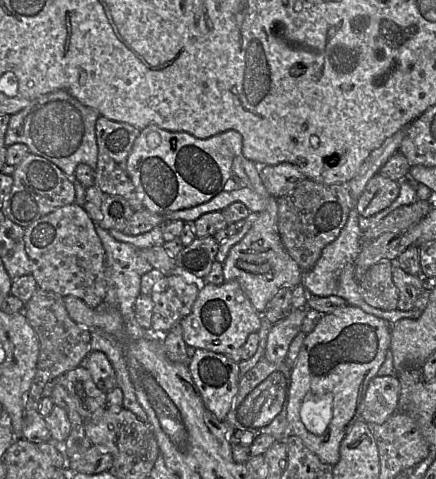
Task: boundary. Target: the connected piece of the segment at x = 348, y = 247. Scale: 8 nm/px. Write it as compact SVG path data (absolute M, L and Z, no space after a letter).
M356 204L351 209L348 220L336 240L322 250L320 258L311 270L302 271L301 284L305 287L309 296L339 296L345 299L349 305L359 307L368 314L388 321L391 325L401 319L418 319L414 318L414 310L381 310L370 306L363 299L359 291L358 282L355 279L355 261L363 245L363 231L359 226L359 216Z

